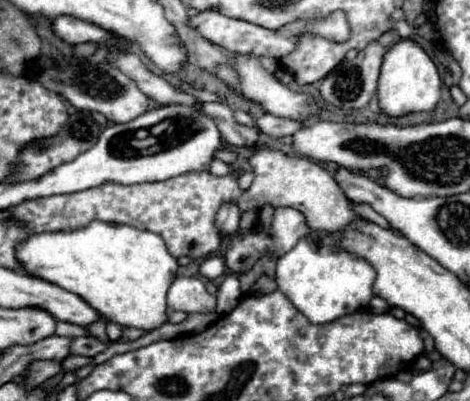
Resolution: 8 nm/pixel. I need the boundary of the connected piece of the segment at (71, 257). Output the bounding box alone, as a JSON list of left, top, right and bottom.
[16,220,178,332]

